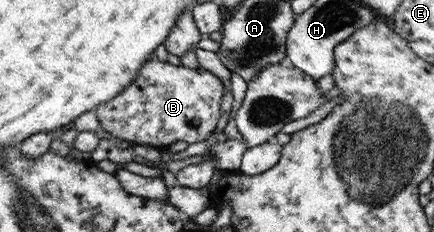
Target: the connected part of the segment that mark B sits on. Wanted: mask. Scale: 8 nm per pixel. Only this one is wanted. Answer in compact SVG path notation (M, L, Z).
M146 59L135 78L119 94L93 109L99 126L113 138L149 147L169 147L177 141L190 145L203 143L213 132L221 114L223 93L222 82L201 66L191 69Z

